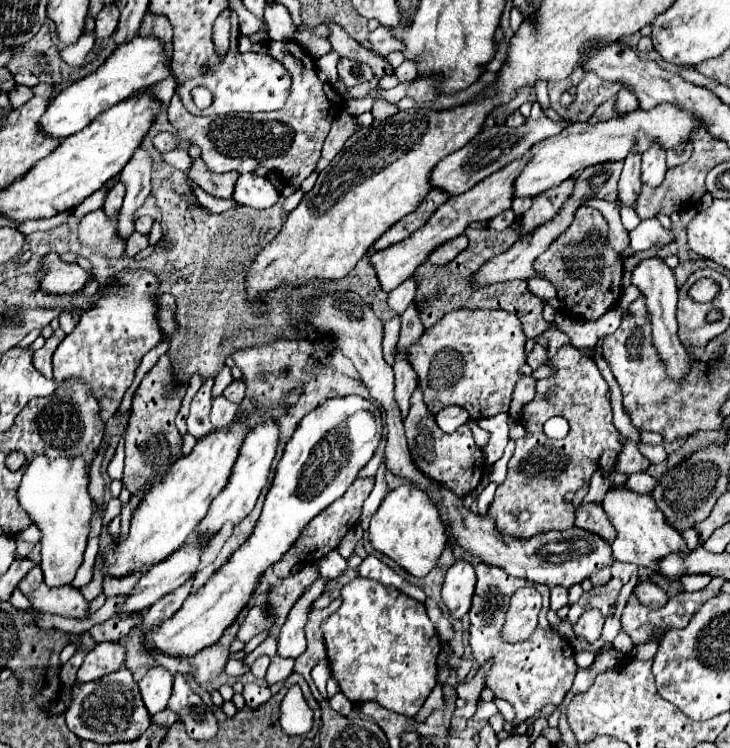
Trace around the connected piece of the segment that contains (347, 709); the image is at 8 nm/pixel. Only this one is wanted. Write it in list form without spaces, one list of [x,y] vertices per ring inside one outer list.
[[[336,694],[334,698],[330,698],[330,706],[336,710],[336,712],[340,712],[342,716],[348,716],[350,712],[352,712],[352,702],[344,696],[344,694]]]

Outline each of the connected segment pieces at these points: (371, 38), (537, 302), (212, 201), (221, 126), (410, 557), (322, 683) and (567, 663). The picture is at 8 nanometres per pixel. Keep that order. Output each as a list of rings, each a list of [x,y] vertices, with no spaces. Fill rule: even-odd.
[[[378,26],[374,32],[370,32],[370,34],[368,34],[368,42],[370,42],[370,50],[372,50],[374,54],[382,54],[382,56],[386,56],[386,54],[402,48],[402,42],[398,42],[398,40],[390,34],[390,30],[384,28],[384,26]]]
[[[468,228],[468,240],[470,242],[468,242],[466,250],[462,250],[450,264],[446,264],[446,266],[434,266],[430,262],[420,264],[414,270],[412,278],[418,282],[418,292],[416,292],[414,302],[416,302],[416,308],[420,312],[420,320],[422,320],[424,328],[430,328],[446,312],[452,312],[452,310],[458,310],[458,308],[472,308],[472,310],[474,308],[500,308],[500,310],[512,312],[522,322],[522,328],[524,328],[528,340],[540,336],[542,332],[552,328],[542,318],[544,302],[528,292],[525,280],[512,280],[484,287],[476,287],[472,284],[472,276],[478,272],[478,268],[482,264],[486,264],[490,258],[508,250],[518,240],[518,236],[520,234],[514,228],[506,228],[504,232],[496,232],[492,228],[478,228],[478,230]]]
[[[188,178],[188,182],[192,184],[192,190],[194,190],[194,194],[196,194],[198,202],[200,202],[204,208],[208,208],[210,212],[228,212],[228,210],[232,210],[232,208],[236,208],[236,206],[238,206],[234,200],[216,200],[214,196],[210,198],[208,194],[204,194],[204,192],[196,186],[196,182],[194,182],[194,180],[190,180],[190,178]]]
[[[266,40],[256,44],[256,52],[264,52],[274,60],[278,60],[292,76],[290,96],[280,110],[228,116],[228,118],[194,116],[182,106],[178,94],[174,94],[168,106],[168,120],[176,128],[182,140],[202,148],[202,158],[212,172],[230,172],[230,170],[250,172],[262,166],[278,172],[288,186],[300,188],[304,178],[308,178],[314,172],[322,144],[336,116],[336,106],[340,112],[344,100],[340,94],[336,94],[336,90],[328,82],[322,82],[318,78],[314,68],[314,58],[294,40],[290,42]]]
[[[412,486],[396,488],[384,498],[378,512],[372,516],[368,534],[376,552],[392,558],[400,568],[416,578],[424,578],[438,564],[438,558],[448,540],[436,506],[422,490]]]
[[[324,658],[324,660],[320,660],[320,664],[316,664],[314,670],[312,670],[314,684],[318,686],[318,692],[320,692],[324,698],[328,698],[328,694],[326,694],[326,680],[328,680],[328,676],[330,676],[330,668],[328,668],[328,660]]]
[[[532,584],[540,594],[542,594],[542,610],[538,614],[538,626],[534,630],[534,634],[524,640],[524,642],[502,642],[498,634],[498,624],[490,626],[490,606],[484,610],[484,594],[482,598],[474,598],[472,608],[470,608],[470,648],[472,654],[478,662],[478,668],[484,666],[484,662],[492,662],[490,670],[486,672],[484,678],[484,688],[490,688],[494,692],[496,698],[508,700],[514,706],[516,718],[514,718],[514,726],[526,722],[528,718],[532,718],[542,706],[546,704],[560,704],[562,698],[566,696],[566,692],[570,690],[572,682],[574,682],[574,674],[576,674],[576,662],[574,662],[574,652],[570,648],[568,642],[564,642],[548,624],[546,620],[546,612],[548,608],[548,596],[550,590],[544,584]]]

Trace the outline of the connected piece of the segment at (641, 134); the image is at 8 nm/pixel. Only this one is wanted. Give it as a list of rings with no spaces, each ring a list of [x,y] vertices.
[[[660,104],[654,110],[634,110],[624,116],[616,116],[598,124],[570,124],[564,132],[546,138],[532,146],[532,160],[524,166],[522,174],[518,176],[514,184],[516,196],[536,196],[538,192],[546,192],[558,184],[562,184],[566,178],[574,178],[576,172],[604,164],[604,162],[620,162],[630,152],[632,146],[638,154],[644,154],[650,144],[658,144],[662,150],[674,150],[676,154],[682,154],[686,142],[694,134],[694,130],[706,128],[704,122],[698,122],[694,114],[674,106],[674,104]]]

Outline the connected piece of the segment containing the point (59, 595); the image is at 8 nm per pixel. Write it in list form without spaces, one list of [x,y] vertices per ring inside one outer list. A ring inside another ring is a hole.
[[[34,566],[18,584],[20,592],[32,602],[32,606],[40,612],[62,614],[70,618],[86,618],[88,616],[88,602],[80,594],[80,590],[70,585],[62,588],[46,586],[42,578],[40,566]]]

